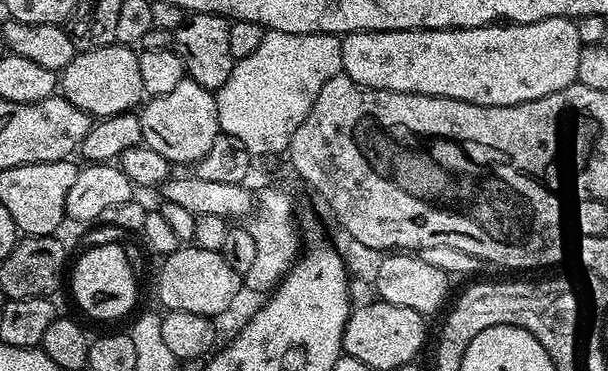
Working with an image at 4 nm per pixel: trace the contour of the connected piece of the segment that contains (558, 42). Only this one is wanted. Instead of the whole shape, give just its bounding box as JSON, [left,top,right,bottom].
[341,16,579,107]

